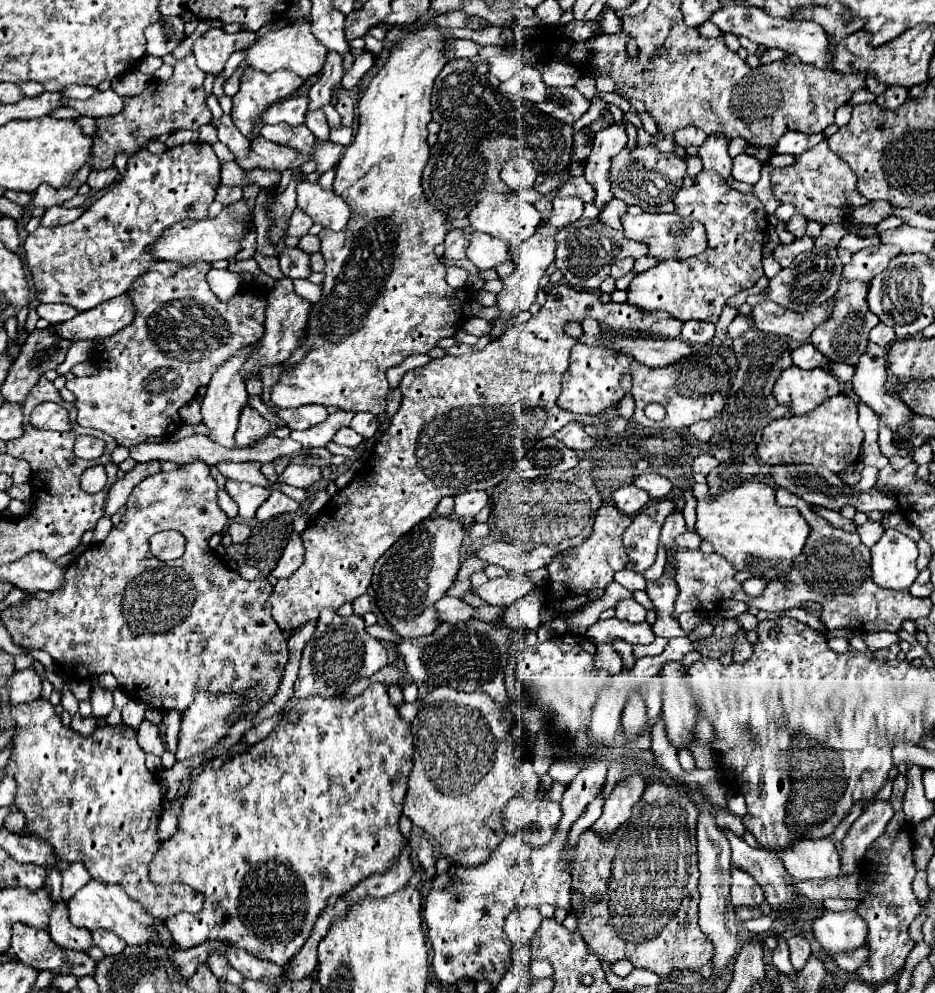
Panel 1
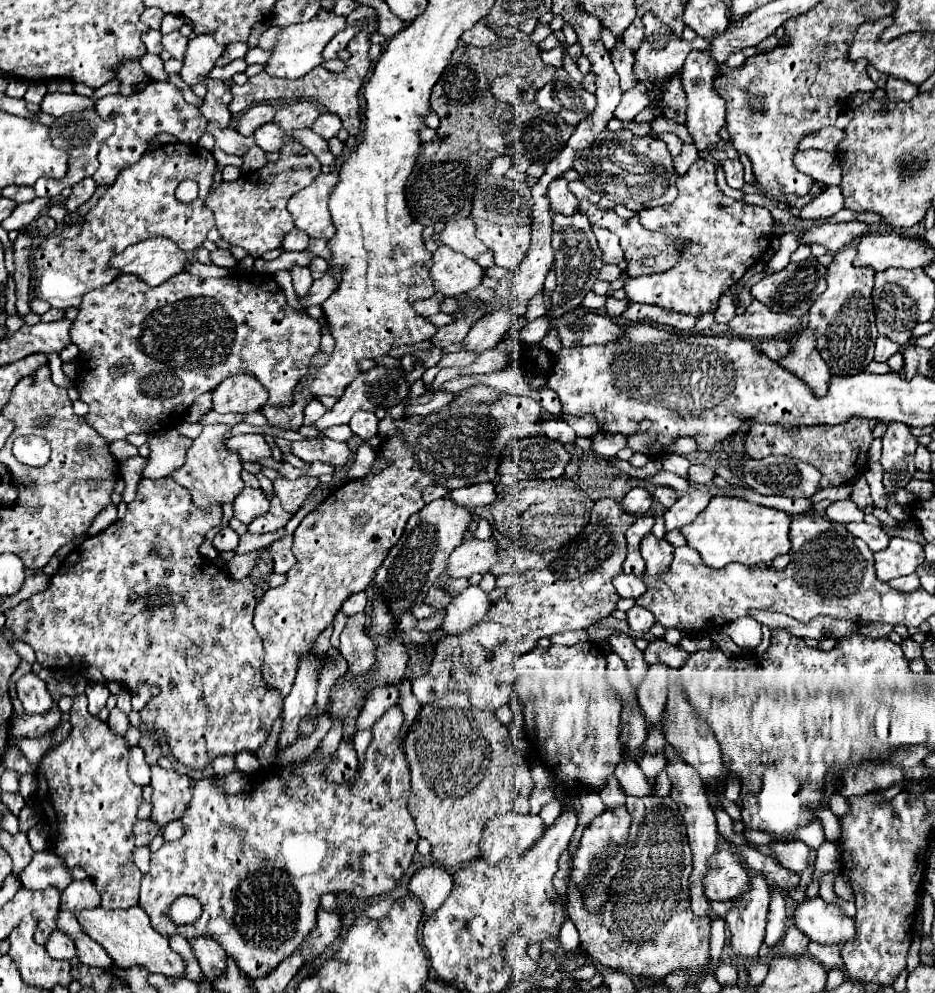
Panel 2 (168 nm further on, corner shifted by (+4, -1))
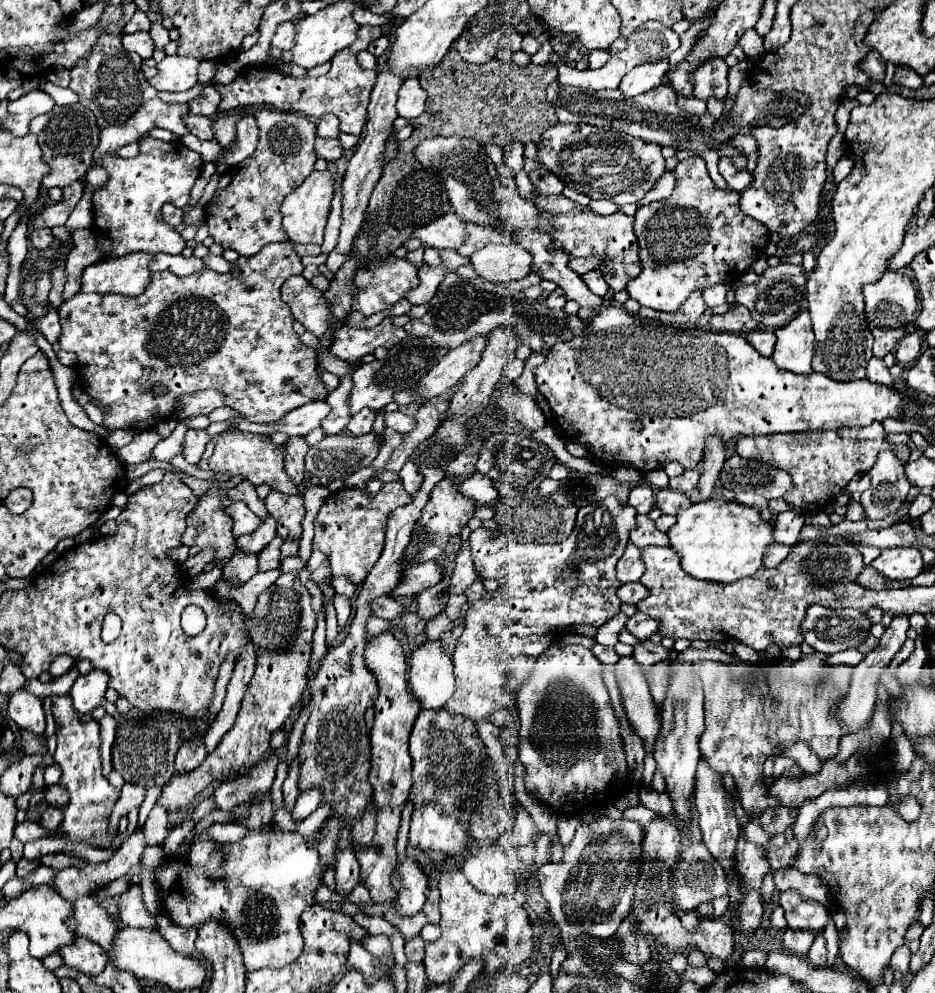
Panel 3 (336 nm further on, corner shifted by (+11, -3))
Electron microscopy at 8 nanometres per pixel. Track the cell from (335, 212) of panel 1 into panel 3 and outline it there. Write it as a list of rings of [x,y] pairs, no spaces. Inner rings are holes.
[[[314,171],[310,177],[306,177],[306,181],[296,191],[292,191],[280,207],[282,229],[286,231],[288,241],[322,245],[322,235],[324,235],[328,213],[330,213],[332,197],[334,197],[334,179],[330,171]]]

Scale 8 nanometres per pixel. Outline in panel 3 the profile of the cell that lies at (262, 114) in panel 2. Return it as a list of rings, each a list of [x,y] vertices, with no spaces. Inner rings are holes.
[[[218,115],[214,121],[212,121],[212,127],[214,127],[214,137],[216,141],[222,145],[222,147],[230,147],[232,145],[232,139],[234,139],[234,127],[236,127],[236,121],[238,117],[236,115]]]

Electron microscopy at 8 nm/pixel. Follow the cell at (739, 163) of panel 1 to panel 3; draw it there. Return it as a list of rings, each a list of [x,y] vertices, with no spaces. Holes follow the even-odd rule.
[[[742,155],[722,157],[720,159],[720,175],[726,179],[726,185],[738,193],[744,191],[752,181],[750,171],[746,169],[746,157],[742,157]]]

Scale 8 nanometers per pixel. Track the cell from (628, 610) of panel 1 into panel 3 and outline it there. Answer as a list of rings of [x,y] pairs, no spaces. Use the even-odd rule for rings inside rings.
[[[638,611],[636,615],[632,615],[626,623],[626,629],[638,637],[638,639],[648,639],[656,629],[658,629],[658,621],[656,619],[650,619],[650,615]]]

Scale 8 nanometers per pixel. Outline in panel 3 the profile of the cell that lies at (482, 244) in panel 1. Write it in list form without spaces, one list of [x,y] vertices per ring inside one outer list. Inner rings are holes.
[[[446,213],[426,223],[426,227],[418,227],[418,231],[414,231],[414,237],[420,239],[424,247],[458,249],[466,239],[466,229],[462,219],[458,219],[454,213]]]

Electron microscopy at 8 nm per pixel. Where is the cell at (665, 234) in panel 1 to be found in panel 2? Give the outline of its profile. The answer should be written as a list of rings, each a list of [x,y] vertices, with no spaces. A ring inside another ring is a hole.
[[[581,201],[581,203],[579,203],[579,211],[589,217],[591,225],[605,227],[605,229],[613,231],[615,235],[619,235],[621,247],[623,247],[623,253],[625,253],[625,259],[627,259],[627,273],[629,273],[631,277],[667,271],[667,269],[671,269],[671,267],[681,259],[681,255],[685,253],[685,243],[683,243],[683,241],[673,241],[673,237],[665,237],[663,233],[645,229],[645,227],[639,223],[639,215],[633,215],[633,217],[629,217],[629,219],[623,219],[623,217],[619,217],[613,209],[599,209],[599,205],[589,203],[589,201]]]

